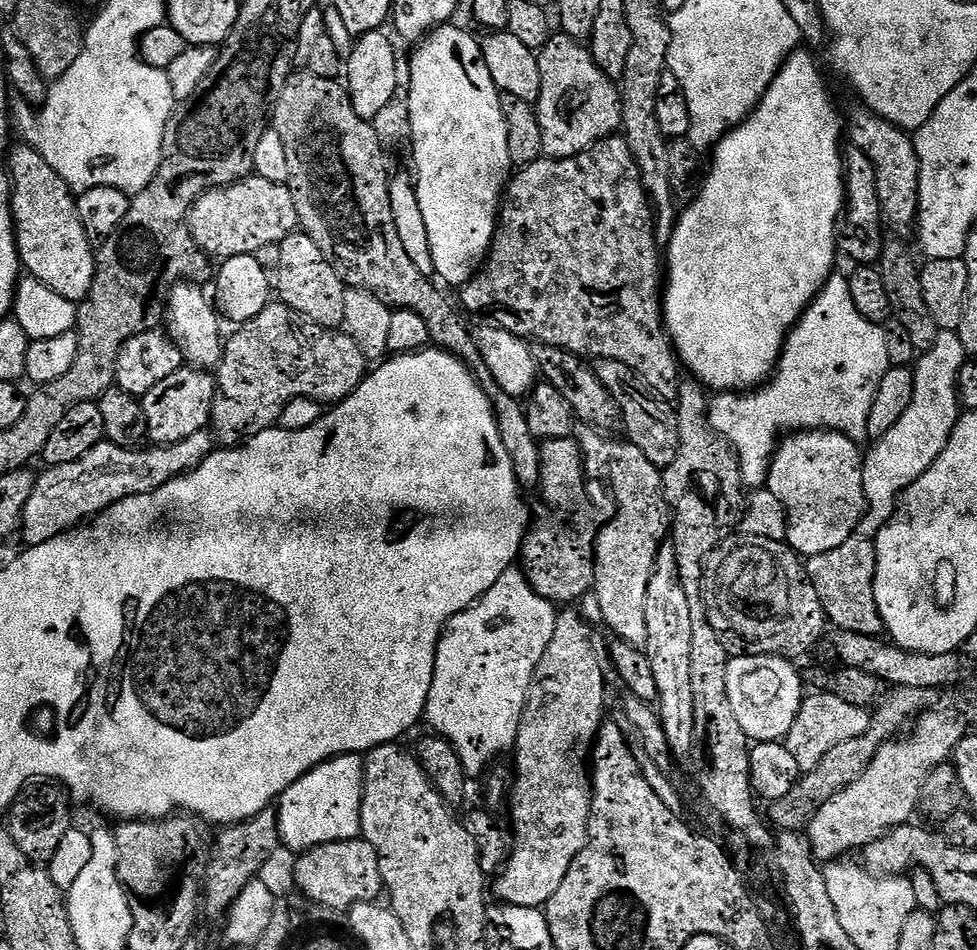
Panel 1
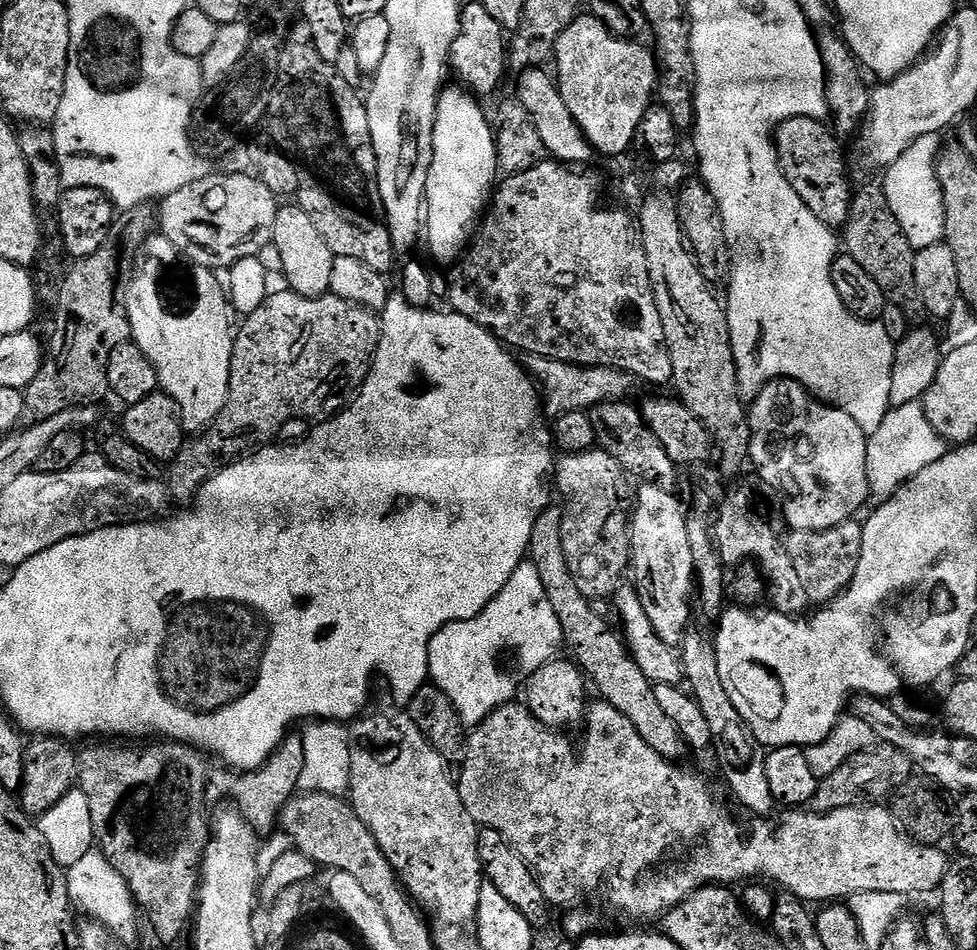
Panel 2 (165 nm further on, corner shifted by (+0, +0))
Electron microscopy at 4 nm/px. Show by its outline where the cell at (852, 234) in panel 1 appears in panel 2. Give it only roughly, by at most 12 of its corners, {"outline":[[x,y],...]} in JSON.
{"outline":[[799,116],[774,133],[786,182],[843,229],[852,180],[841,137]]}

